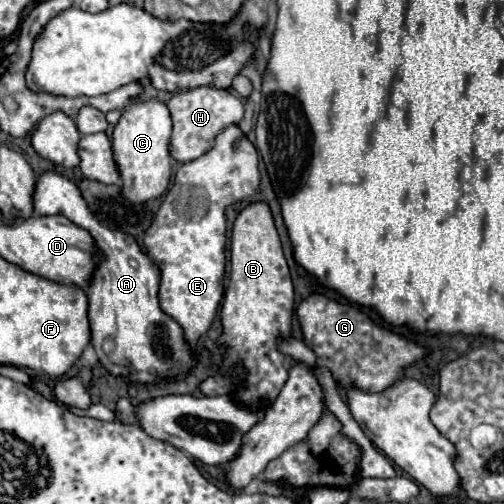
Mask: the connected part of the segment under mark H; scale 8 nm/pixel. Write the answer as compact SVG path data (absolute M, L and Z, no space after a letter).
M197 87L189 91L179 91L167 103L173 117L173 137L171 137L171 157L179 163L193 161L205 155L213 145L217 133L229 125L239 125L243 119L243 103L227 89Z

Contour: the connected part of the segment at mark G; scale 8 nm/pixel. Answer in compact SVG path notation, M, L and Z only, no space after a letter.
M311 295L297 307L297 317L303 329L307 347L317 355L317 365L327 367L335 381L343 387L359 387L367 393L379 393L399 379L399 371L425 355L417 343L395 335L389 329L377 327L355 305L341 305L325 295Z

